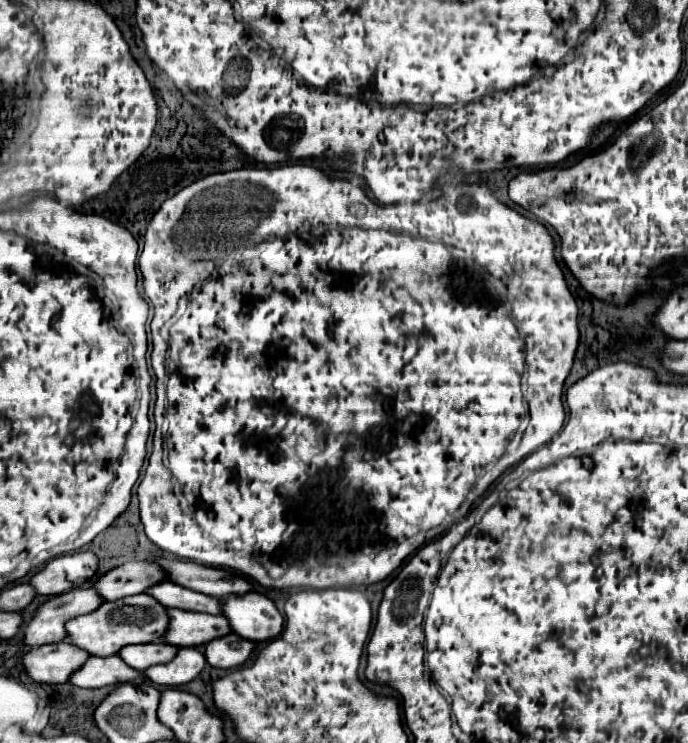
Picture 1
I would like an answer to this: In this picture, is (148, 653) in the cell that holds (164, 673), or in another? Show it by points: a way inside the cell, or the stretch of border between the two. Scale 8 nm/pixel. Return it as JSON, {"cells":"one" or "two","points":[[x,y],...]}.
{"cells":"two","points":[[144,673],[144,671],[148,670],[151,666],[171,662],[171,660],[173,660],[173,658],[177,656],[180,647]]}

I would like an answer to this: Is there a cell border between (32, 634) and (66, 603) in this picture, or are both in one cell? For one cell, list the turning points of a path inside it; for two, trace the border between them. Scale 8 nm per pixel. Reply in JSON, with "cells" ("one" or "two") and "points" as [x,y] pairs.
{"cells":"one","points":[[54,625]]}

